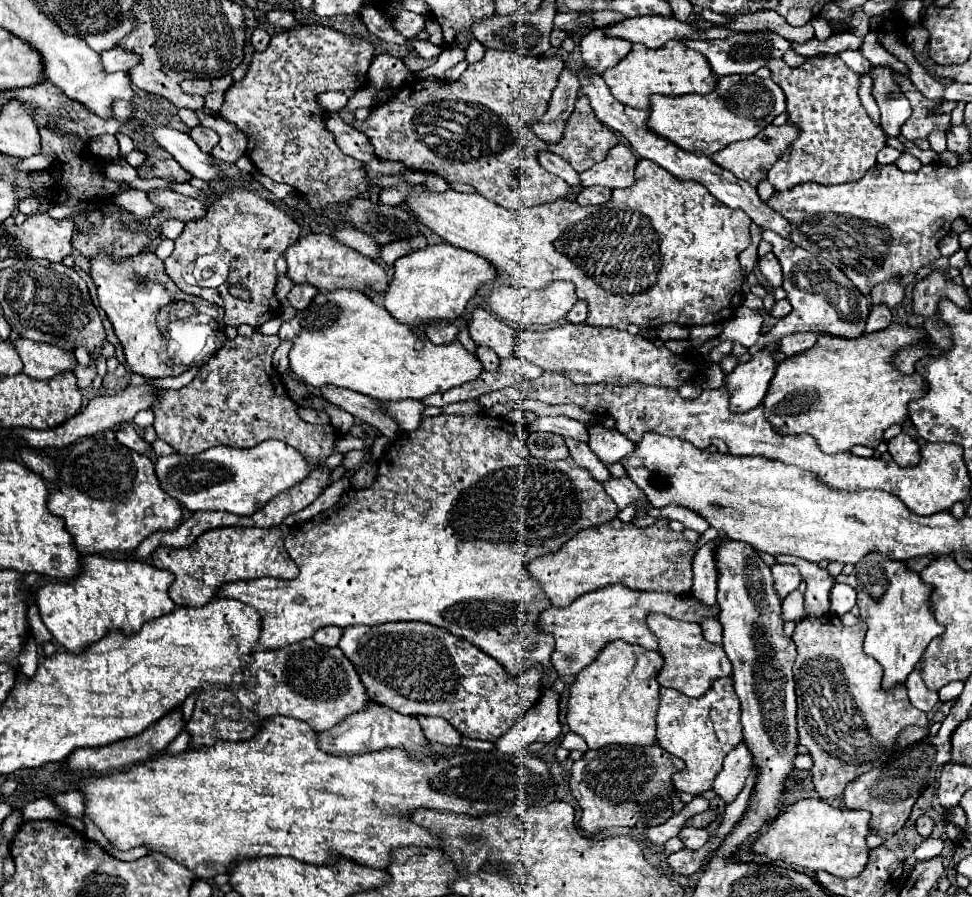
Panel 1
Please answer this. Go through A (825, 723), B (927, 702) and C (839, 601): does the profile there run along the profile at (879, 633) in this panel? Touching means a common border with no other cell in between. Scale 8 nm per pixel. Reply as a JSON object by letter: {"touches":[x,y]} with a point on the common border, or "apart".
{"A":{"touches":[875,660]},"B":{"touches":[908,675]},"C":{"touches":[853,589]}}

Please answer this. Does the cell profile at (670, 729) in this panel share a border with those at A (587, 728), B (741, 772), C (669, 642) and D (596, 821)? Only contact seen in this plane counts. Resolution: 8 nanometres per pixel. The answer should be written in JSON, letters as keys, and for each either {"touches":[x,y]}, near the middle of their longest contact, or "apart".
{"A":{"touches":[655,714]},"B":{"touches":[722,762]},"C":{"touches":[694,697]},"D":{"touches":[677,757]}}

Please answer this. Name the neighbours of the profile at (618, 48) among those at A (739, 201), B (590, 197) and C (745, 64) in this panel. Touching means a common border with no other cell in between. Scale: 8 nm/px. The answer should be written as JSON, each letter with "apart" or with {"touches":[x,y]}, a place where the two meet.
{"A":{"touches":[592,68]},"B":"apart","C":"apart"}

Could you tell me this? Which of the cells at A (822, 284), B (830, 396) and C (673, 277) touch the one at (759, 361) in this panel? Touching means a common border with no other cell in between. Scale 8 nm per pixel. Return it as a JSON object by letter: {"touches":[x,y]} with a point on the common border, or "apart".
{"A":{"touches":[764,347]},"B":{"touches":[768,384]},"C":"apart"}

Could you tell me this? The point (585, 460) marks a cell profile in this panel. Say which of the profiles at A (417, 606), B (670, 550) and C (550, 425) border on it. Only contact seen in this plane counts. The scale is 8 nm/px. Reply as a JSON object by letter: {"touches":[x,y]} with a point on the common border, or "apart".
{"A":{"touches":[585,469]},"B":"apart","C":{"touches":[576,439]}}

